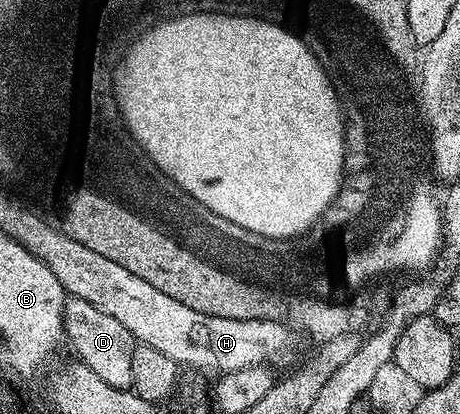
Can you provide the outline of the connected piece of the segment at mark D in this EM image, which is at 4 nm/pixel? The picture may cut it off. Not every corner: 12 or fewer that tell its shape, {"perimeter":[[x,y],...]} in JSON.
{"perimeter":[[68,297],[63,332],[105,384],[131,389],[137,343],[125,324]]}

